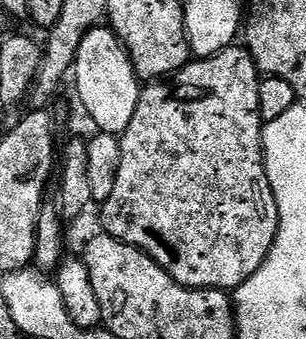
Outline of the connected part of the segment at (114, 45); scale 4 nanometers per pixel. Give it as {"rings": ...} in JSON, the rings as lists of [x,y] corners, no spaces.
{"rings":[[[94,27],[81,41],[75,62],[75,76],[75,91],[93,115],[101,133],[121,136],[132,122],[142,86],[131,64],[130,54],[110,27]]]}

